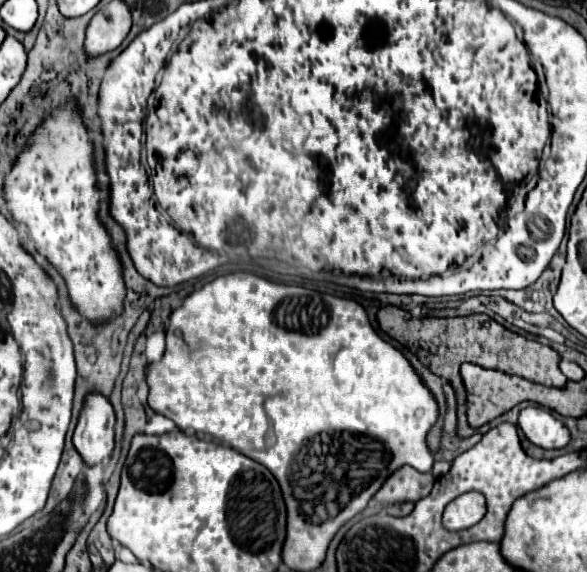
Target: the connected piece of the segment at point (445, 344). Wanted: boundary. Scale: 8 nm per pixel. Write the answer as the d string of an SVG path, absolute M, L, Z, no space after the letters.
M382 307L378 311L378 325L390 337L396 337L396 341L410 347L414 355L426 367L430 367L432 373L446 377L452 383L452 387L456 387L454 379L460 377L462 363L476 363L484 369L500 369L504 373L520 375L534 383L554 385L560 389L566 387L568 383L568 379L562 375L558 367L560 355L552 347L542 345L534 339L516 335L514 331L502 327L488 315L466 315L466 317L452 317L452 319L438 319L438 317L414 319L414 317L406 317L406 313L396 307Z

